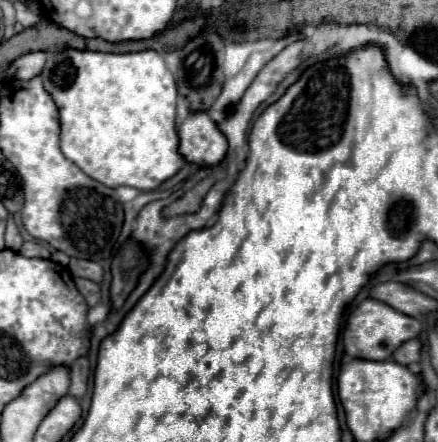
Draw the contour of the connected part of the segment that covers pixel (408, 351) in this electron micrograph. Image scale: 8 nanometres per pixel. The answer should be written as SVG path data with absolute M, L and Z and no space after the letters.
M419 339L407 341L405 345L401 345L401 349L397 349L397 353L393 353L393 359L401 365L419 363L419 359L421 359L421 341Z

